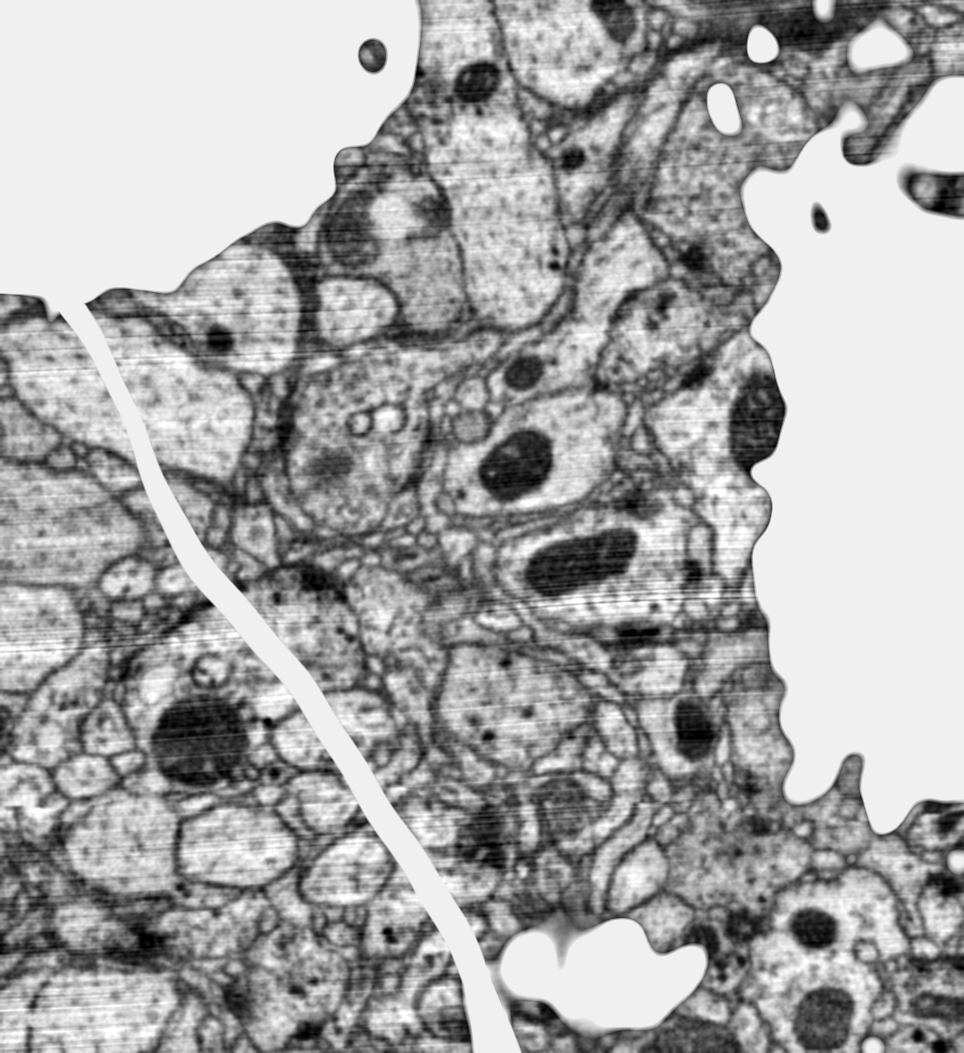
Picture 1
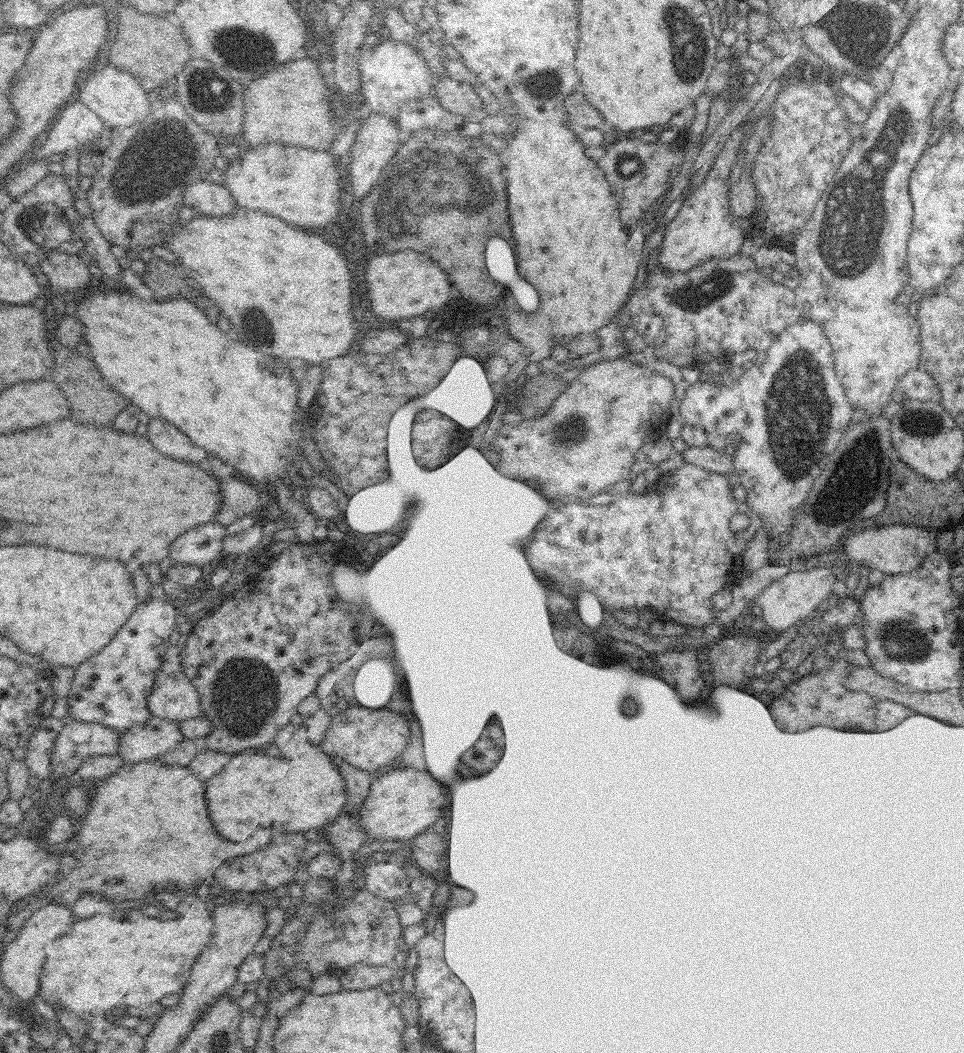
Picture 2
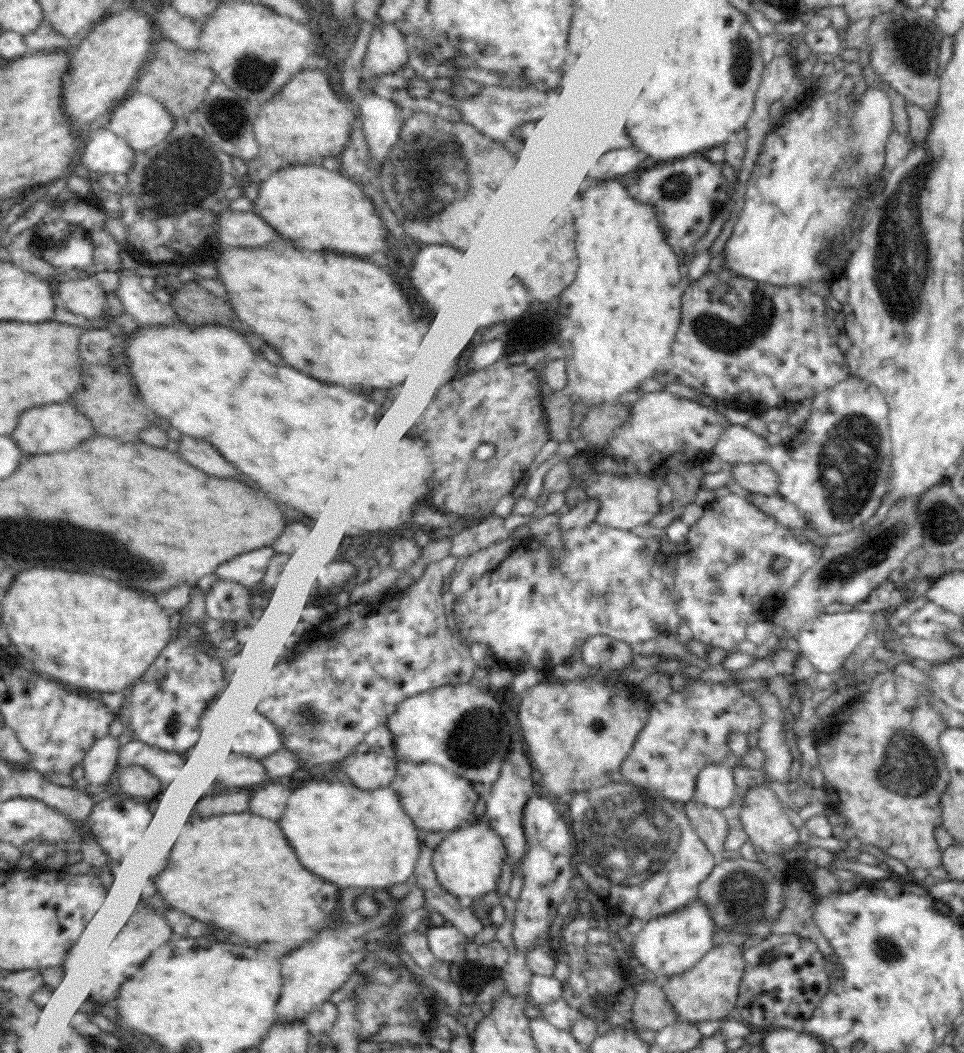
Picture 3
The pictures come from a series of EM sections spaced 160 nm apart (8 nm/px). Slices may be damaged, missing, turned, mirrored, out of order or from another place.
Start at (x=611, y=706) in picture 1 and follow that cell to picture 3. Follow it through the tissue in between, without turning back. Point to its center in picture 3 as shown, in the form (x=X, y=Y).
(x=717, y=788)

